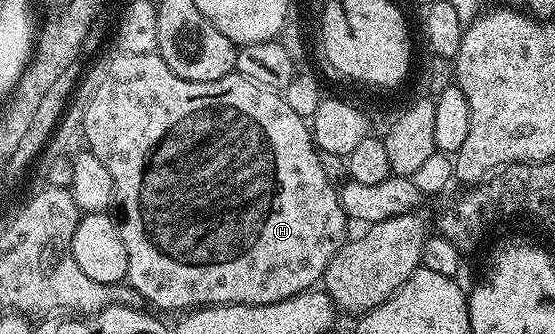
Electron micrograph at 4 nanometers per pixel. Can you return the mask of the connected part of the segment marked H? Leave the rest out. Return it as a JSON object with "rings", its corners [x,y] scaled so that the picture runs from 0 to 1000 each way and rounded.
{"rings":[[[285,156],[265,165],[225,159],[225,180],[211,183],[202,219],[196,219],[195,243],[180,260],[180,275],[157,314],[155,350],[148,362],[151,431],[159,455],[169,458],[186,500],[200,512],[204,599],[207,626],[218,635],[214,683],[232,778],[229,841],[256,904],[270,901],[286,925],[333,925],[326,931],[380,913],[486,913],[562,868],[569,856],[564,850],[569,841],[573,850],[584,832],[593,778],[625,719],[625,653],[609,569],[604,554],[600,566],[586,521],[580,461],[564,419],[551,353],[532,344],[501,269],[459,249],[459,237],[445,237],[445,225],[425,213],[386,243],[323,237],[323,225],[301,201]]]}

